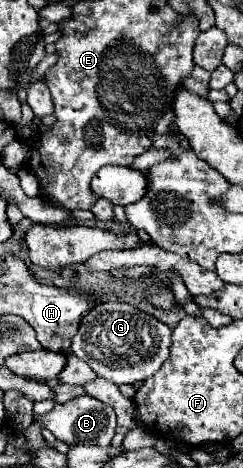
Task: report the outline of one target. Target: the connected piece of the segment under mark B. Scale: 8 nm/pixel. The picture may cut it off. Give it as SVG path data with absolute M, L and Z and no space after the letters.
M79 396L67 404L55 404L51 412L39 418L41 426L51 430L57 440L65 442L67 446L101 446L107 448L111 444L111 438L115 434L117 418L111 406L91 398L91 396Z

